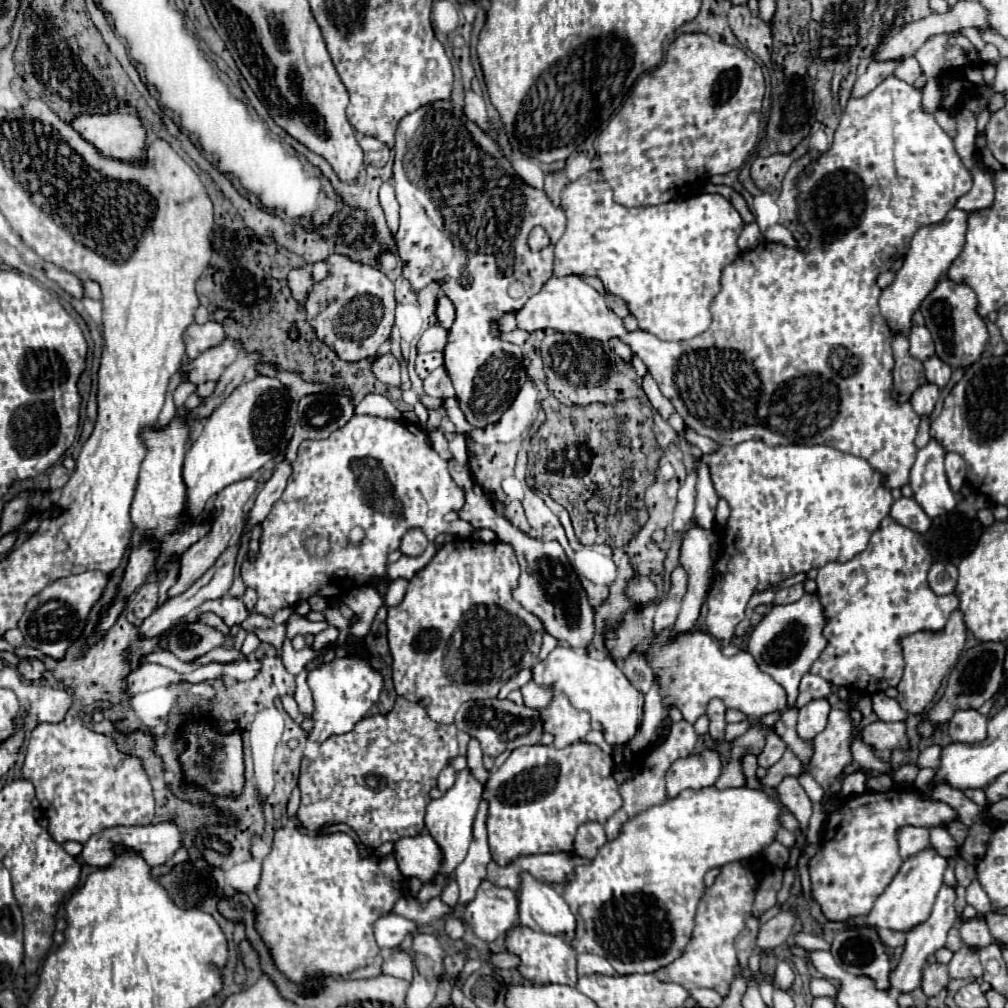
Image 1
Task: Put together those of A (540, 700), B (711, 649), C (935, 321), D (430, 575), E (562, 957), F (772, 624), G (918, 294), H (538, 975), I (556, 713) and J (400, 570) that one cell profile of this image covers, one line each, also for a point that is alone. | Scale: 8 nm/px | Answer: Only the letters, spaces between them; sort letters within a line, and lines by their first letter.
A
B
C
D
E H
F
G
I
J

